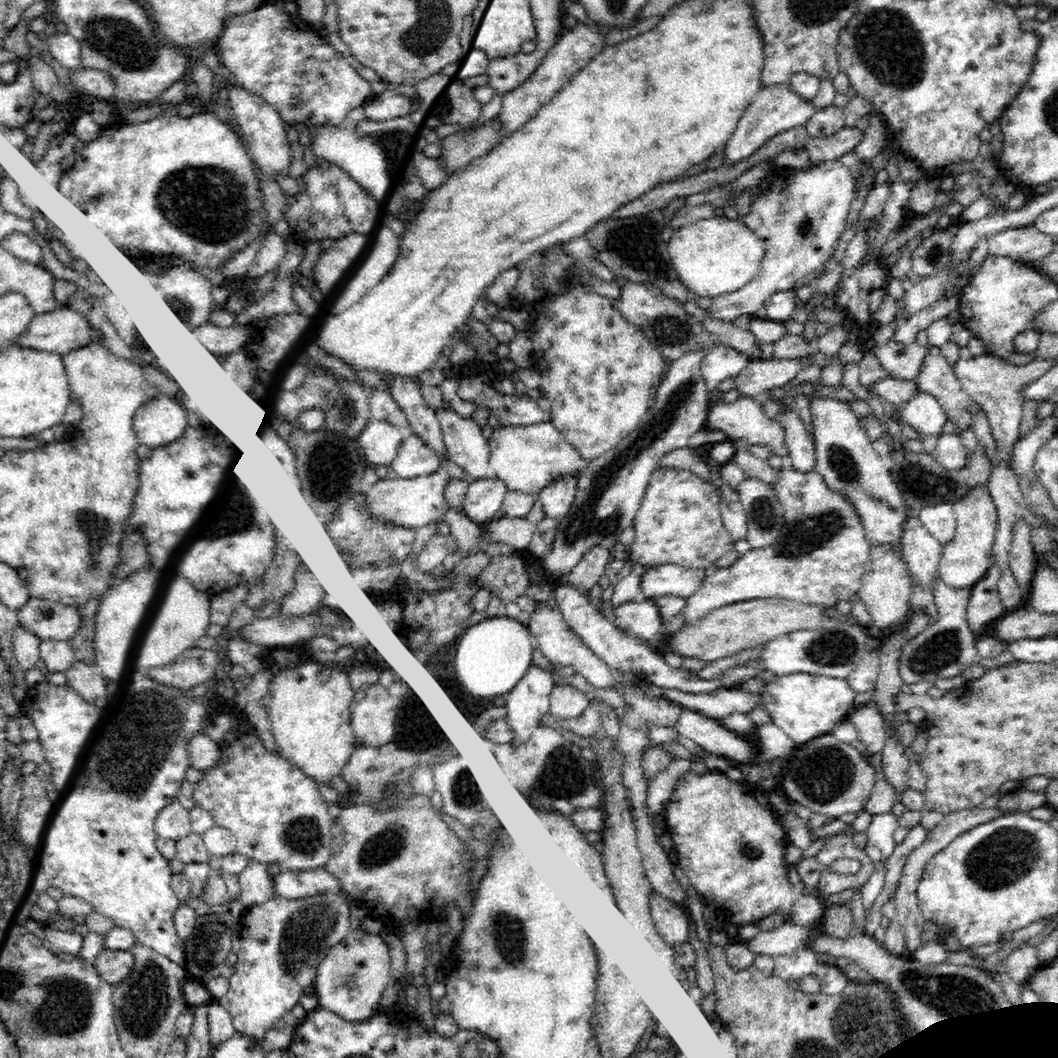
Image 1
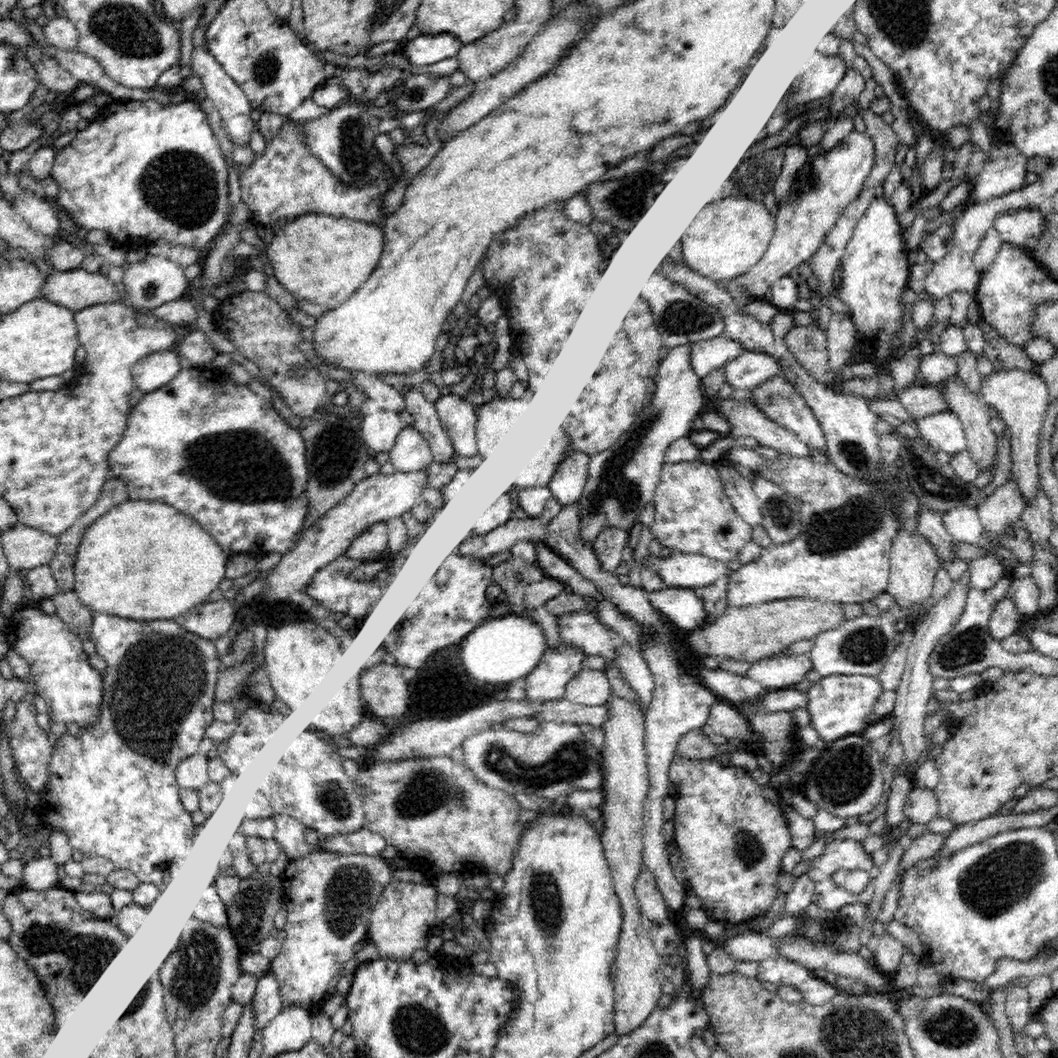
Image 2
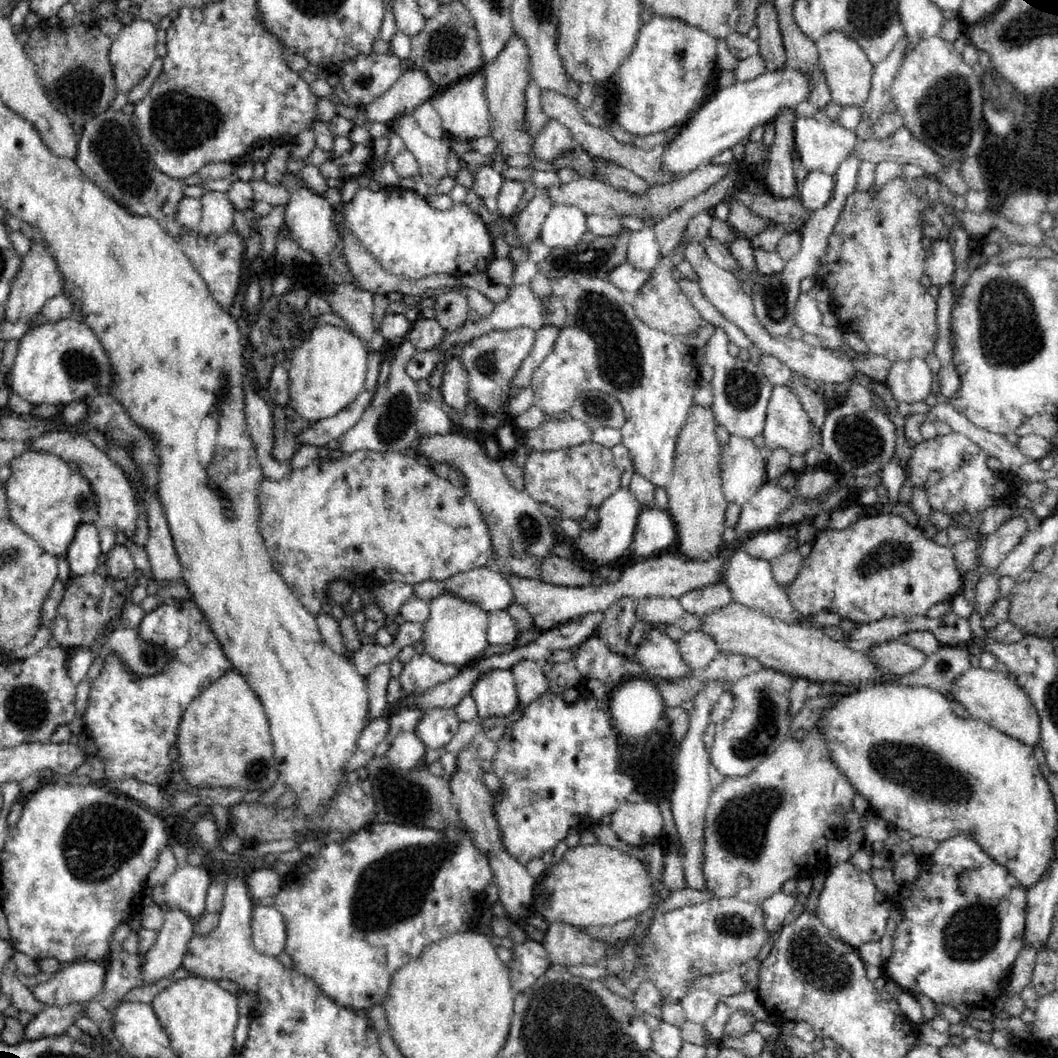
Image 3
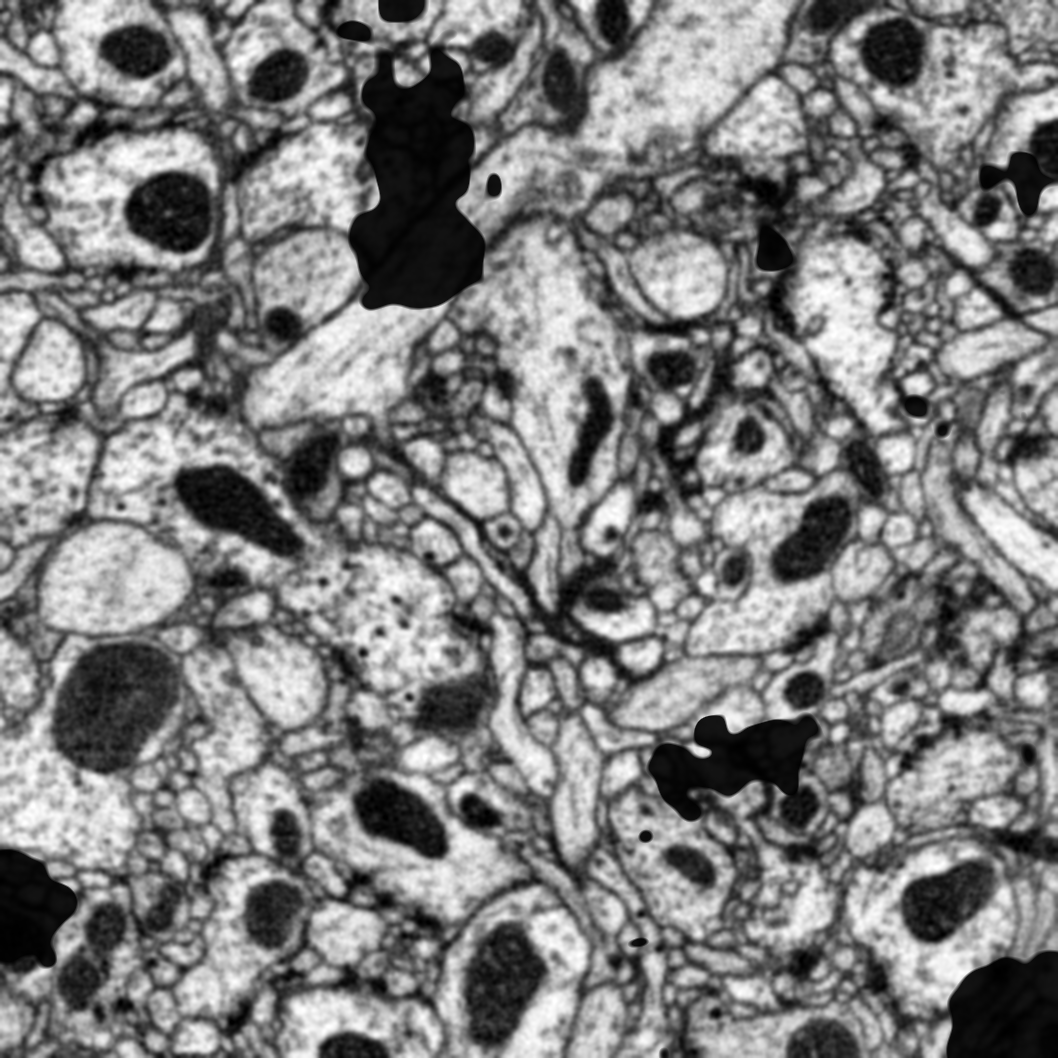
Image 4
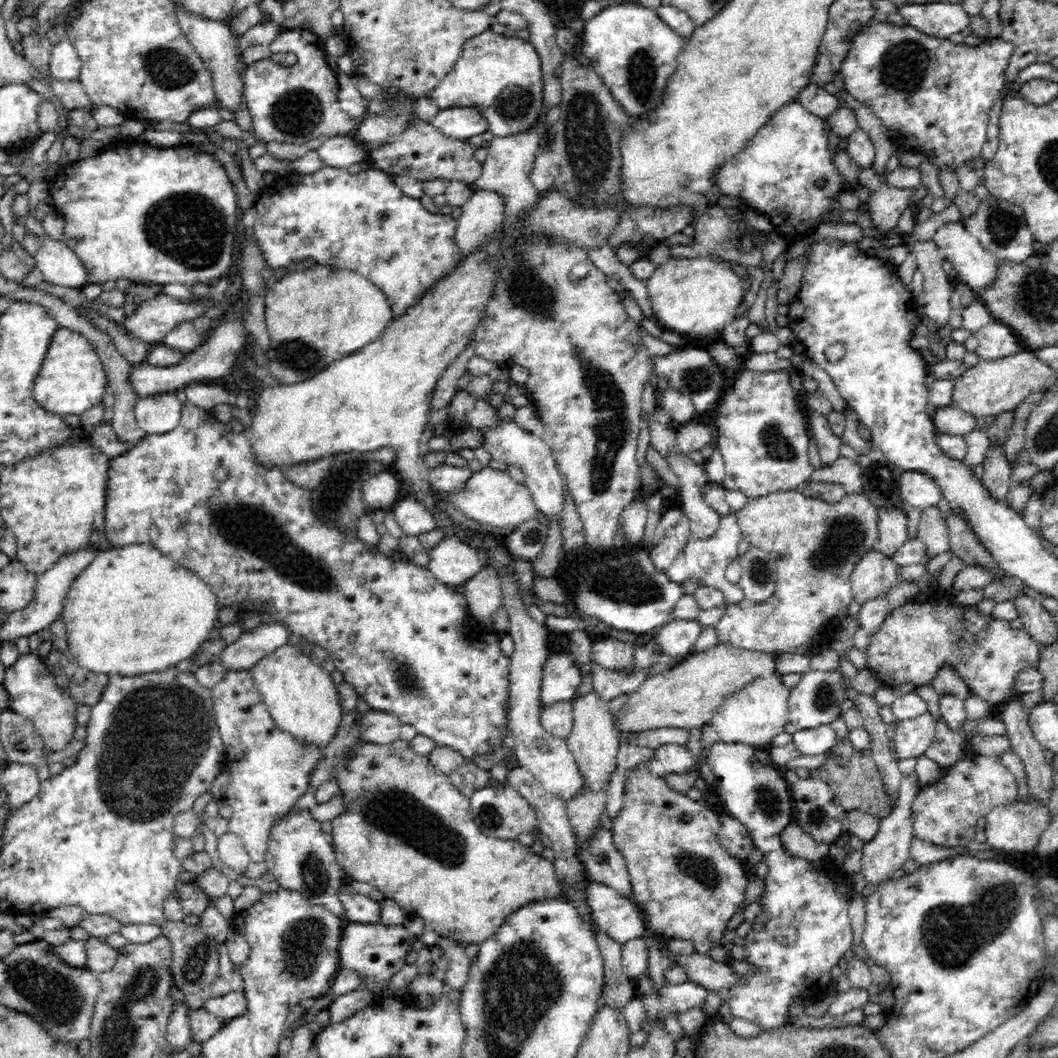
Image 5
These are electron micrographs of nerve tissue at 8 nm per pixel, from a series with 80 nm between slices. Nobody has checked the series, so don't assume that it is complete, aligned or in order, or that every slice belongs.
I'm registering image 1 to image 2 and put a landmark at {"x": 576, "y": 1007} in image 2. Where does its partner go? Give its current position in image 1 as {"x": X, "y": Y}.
{"x": 552, "y": 1055}

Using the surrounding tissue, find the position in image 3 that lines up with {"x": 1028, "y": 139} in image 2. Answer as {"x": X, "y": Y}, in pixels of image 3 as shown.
{"x": 359, "y": 44}

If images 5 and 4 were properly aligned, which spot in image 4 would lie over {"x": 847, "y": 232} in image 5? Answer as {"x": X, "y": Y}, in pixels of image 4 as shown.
{"x": 828, "y": 205}

